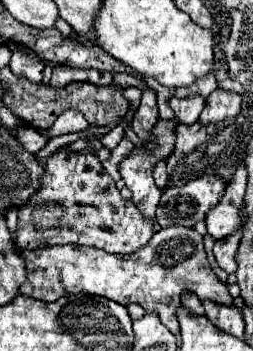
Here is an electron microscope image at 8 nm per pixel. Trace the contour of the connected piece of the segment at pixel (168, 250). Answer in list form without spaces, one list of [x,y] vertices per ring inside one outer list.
[[[166,227],[154,233],[150,243],[132,253],[104,253],[102,249],[78,247],[78,245],[54,245],[36,251],[22,253],[26,261],[26,281],[20,293],[26,297],[36,297],[42,301],[56,301],[68,293],[88,293],[100,295],[122,305],[138,303],[144,311],[154,311],[162,323],[176,333],[176,309],[182,291],[196,293],[202,301],[212,299],[220,305],[234,307],[234,299],[228,293],[228,285],[222,283],[216,273],[206,263],[206,251],[202,245],[202,235],[188,227]]]

